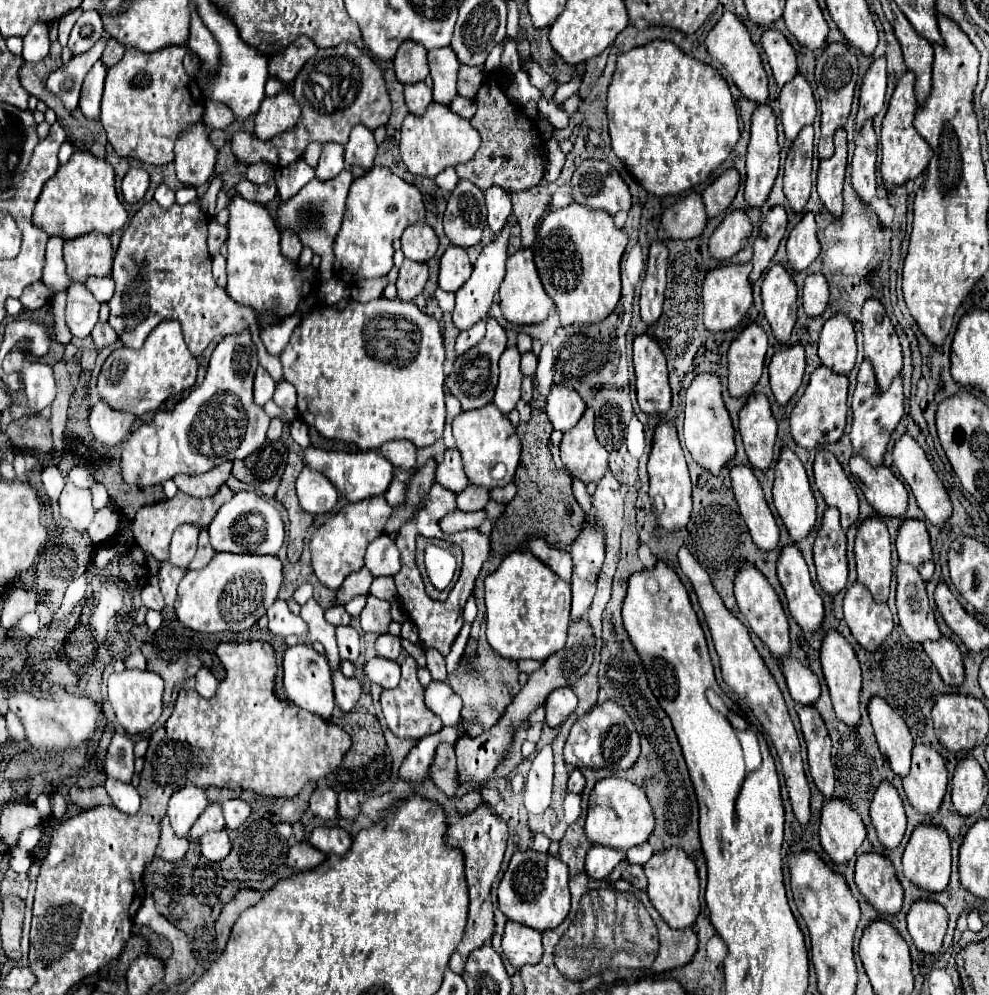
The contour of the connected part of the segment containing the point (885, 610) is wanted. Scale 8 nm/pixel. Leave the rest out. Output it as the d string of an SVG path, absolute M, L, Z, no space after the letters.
M855 583L847 589L843 599L845 621L857 639L857 643L867 651L877 651L893 631L891 611L885 603L875 603L867 587Z

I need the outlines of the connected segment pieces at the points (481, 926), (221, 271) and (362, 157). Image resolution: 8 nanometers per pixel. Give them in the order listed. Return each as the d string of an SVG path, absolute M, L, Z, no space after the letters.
M481 803L479 807L475 807L467 815L461 815L457 819L457 823L447 825L445 845L459 849L463 853L465 875L467 875L467 885L469 885L469 899L471 899L465 935L449 961L451 971L461 975L465 961L467 961L467 955L471 951L475 951L477 947L481 947L485 941L489 941L493 935L493 929L495 929L493 903L491 903L491 883L495 881L499 867L501 867L501 861L503 861L503 853L505 853L505 845L507 845L507 823L499 815L495 815L485 803Z
M217 255L213 259L213 277L215 277L216 283L221 287L227 285L227 267L226 259L223 255Z
M355 125L349 135L349 143L345 145L345 163L371 169L375 151L377 151L377 143L373 139L373 131L363 125Z

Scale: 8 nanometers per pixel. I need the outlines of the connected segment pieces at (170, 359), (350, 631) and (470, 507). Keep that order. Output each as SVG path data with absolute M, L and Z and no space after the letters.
M165 321L151 331L143 347L119 347L103 363L97 379L97 395L103 403L115 407L115 411L127 411L133 415L143 415L147 411L157 411L167 397L189 389L197 377L197 359L187 349L181 325L177 321Z
M337 627L337 645L339 645L339 657L341 659L355 661L359 657L361 639L353 627Z
M469 485L457 495L457 505L461 511L479 511L489 503L489 489Z

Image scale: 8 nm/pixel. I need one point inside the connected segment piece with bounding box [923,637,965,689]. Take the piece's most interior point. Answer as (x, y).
(946, 657)

